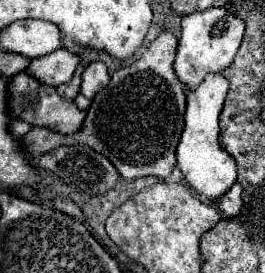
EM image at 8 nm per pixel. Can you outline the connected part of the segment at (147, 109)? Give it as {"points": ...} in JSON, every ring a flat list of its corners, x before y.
{"points":[[162,29,140,59,112,73,108,87,92,99,80,131,62,135,48,127,32,127,32,131,24,135,26,149,32,157,40,157,60,145,80,143,108,157,122,179,138,179,148,175,162,179,168,177,176,165,174,153,184,129,186,111,184,85,172,69,176,45,176,35,170,29]]}

